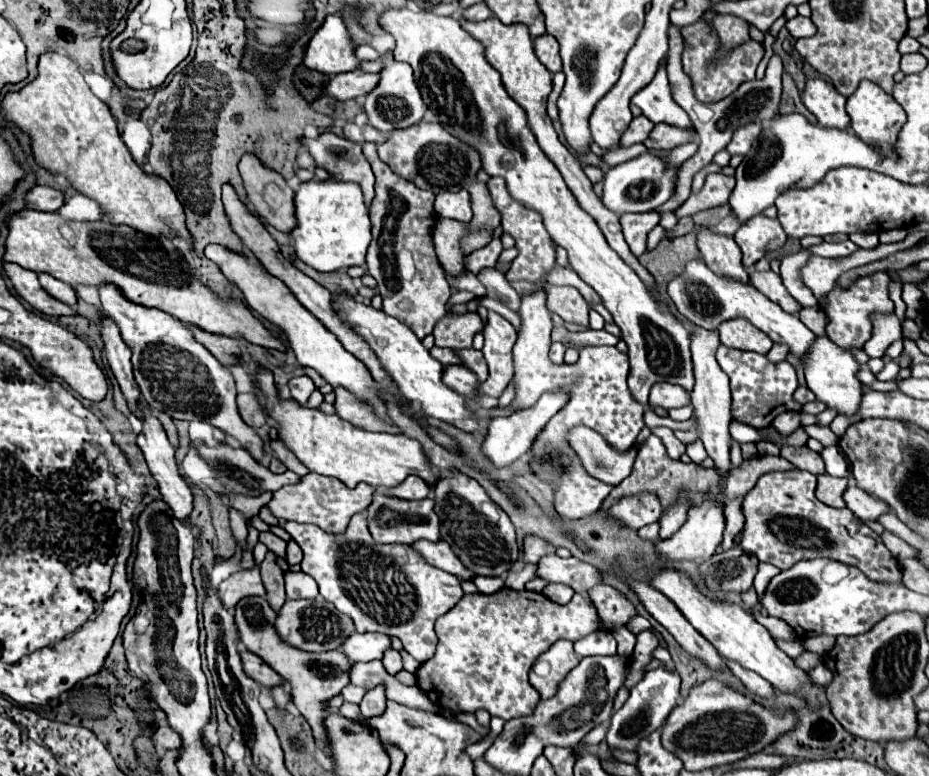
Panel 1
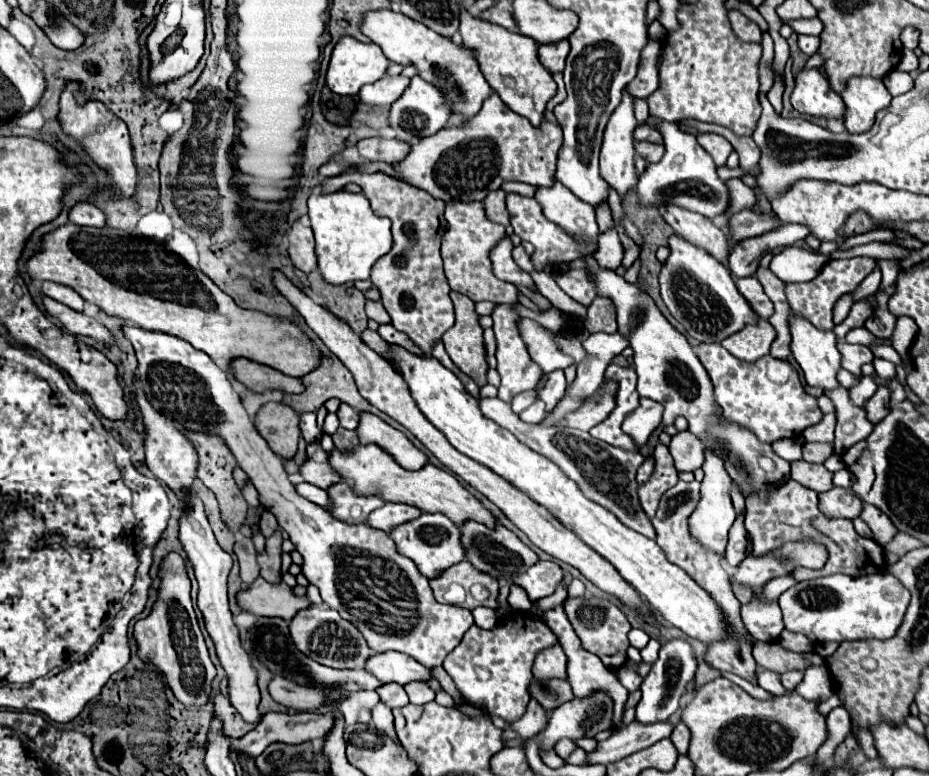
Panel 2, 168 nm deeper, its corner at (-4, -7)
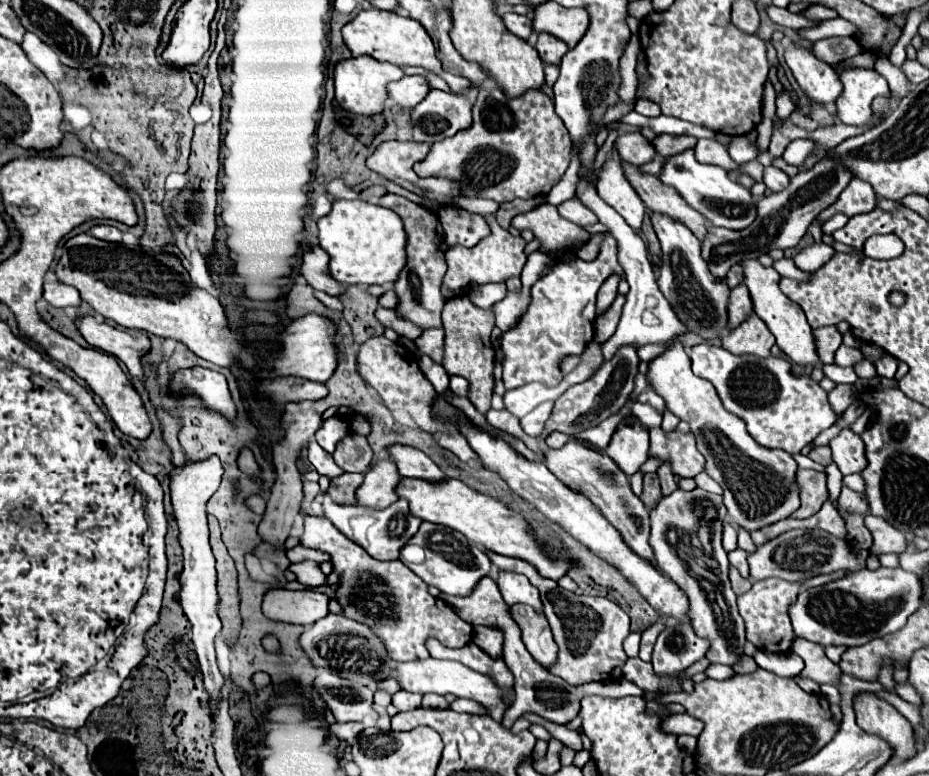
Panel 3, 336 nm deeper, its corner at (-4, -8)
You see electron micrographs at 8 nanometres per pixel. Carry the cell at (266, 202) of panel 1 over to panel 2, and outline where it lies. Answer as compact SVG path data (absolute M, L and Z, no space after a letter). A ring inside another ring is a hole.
M298 218L290 230L286 232L286 238L290 242L288 246L288 254L294 262L296 268L300 268L302 272L312 272L316 270L316 254L314 254L314 236L312 236L312 228L304 226L302 220Z

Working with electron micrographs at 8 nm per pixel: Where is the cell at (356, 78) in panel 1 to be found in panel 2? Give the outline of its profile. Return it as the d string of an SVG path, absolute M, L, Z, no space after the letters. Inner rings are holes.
M384 76L374 84L362 86L358 100L368 106L390 106L400 98L404 88L408 86L408 78L404 76Z

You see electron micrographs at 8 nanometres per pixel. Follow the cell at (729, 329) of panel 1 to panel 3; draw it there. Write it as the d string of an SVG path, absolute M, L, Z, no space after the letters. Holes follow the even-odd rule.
M748 315L748 319L730 331L722 339L722 347L734 355L756 355L756 357L770 357L770 347L774 345L774 335L766 327L766 323L758 315Z

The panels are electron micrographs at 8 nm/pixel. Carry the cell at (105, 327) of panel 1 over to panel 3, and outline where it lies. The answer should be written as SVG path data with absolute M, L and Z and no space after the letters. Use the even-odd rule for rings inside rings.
M214 457L192 463L188 461L186 467L176 467L172 471L172 507L176 521L180 525L180 545L184 549L184 571L180 575L180 605L186 613L186 617L192 623L192 643L198 653L198 663L204 675L204 685L206 691L212 697L212 711L216 709L216 703L220 699L220 687L224 683L224 677L218 671L216 665L216 655L214 655L214 637L222 629L220 617L216 613L216 569L214 569L214 557L208 545L208 523L206 523L206 503L212 497L212 493L218 489L222 479L222 465Z

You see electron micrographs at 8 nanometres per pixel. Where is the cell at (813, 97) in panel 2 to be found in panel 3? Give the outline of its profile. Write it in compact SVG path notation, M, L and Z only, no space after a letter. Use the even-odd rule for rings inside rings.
M792 43L784 53L786 65L790 67L798 85L816 101L816 103L830 103L836 101L842 83L838 73L828 63L820 61L810 49Z

